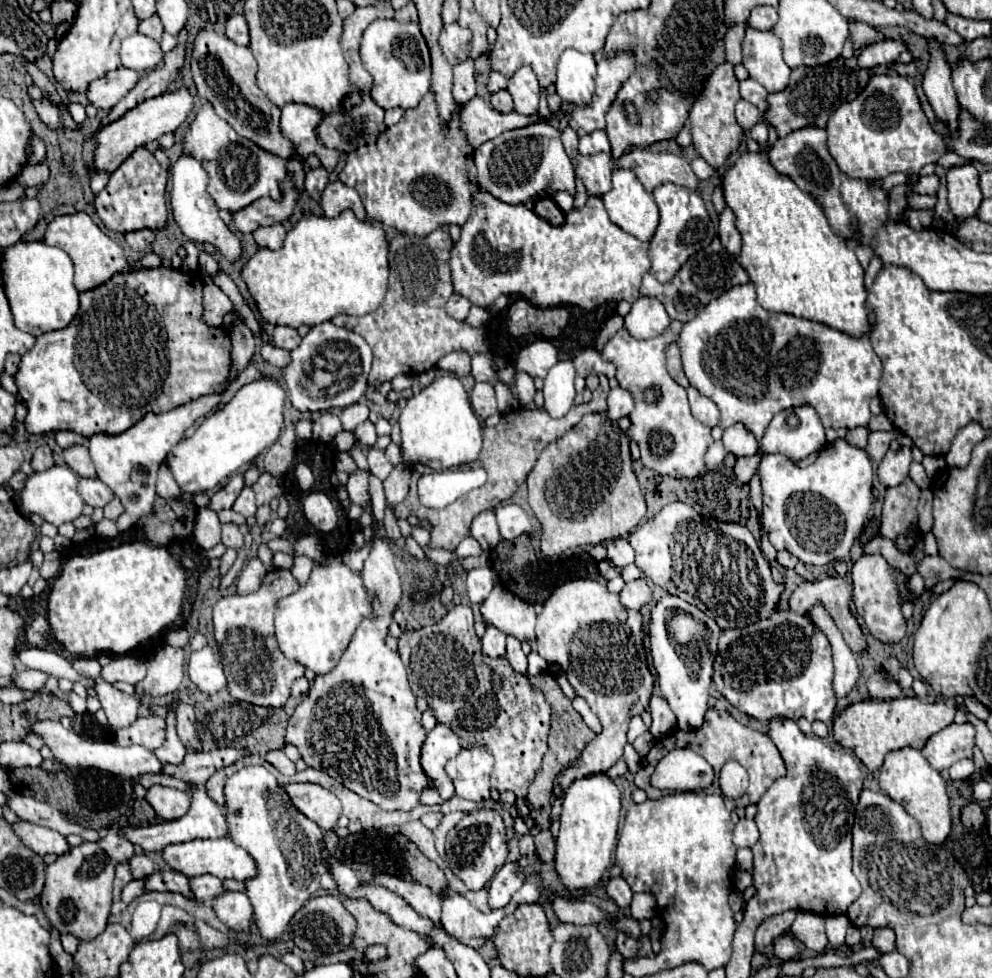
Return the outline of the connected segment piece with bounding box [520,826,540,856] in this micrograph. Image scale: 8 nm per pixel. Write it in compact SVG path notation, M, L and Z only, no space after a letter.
M534 826L528 834L524 834L522 836L522 840L520 840L520 854L522 856L534 856L534 836L540 832L540 828L538 826Z

